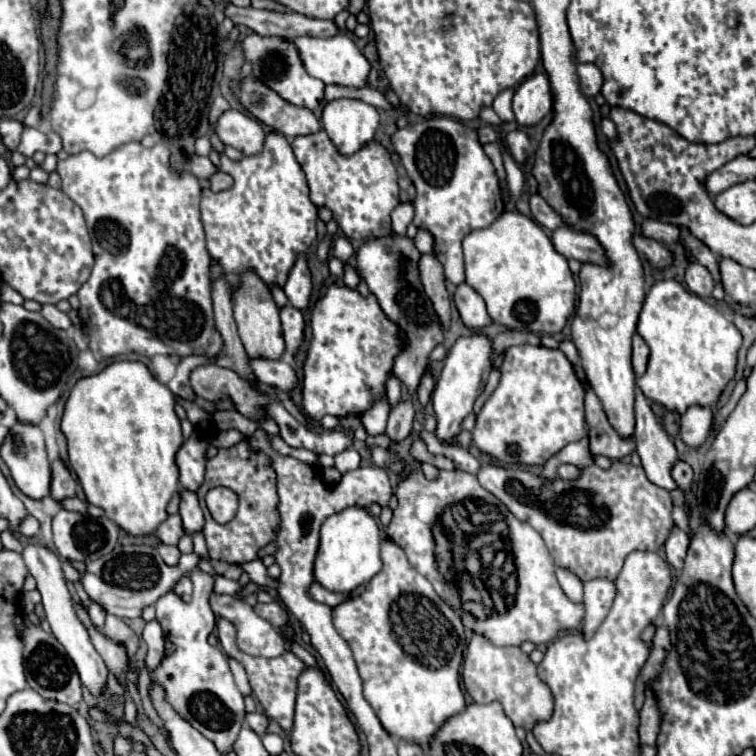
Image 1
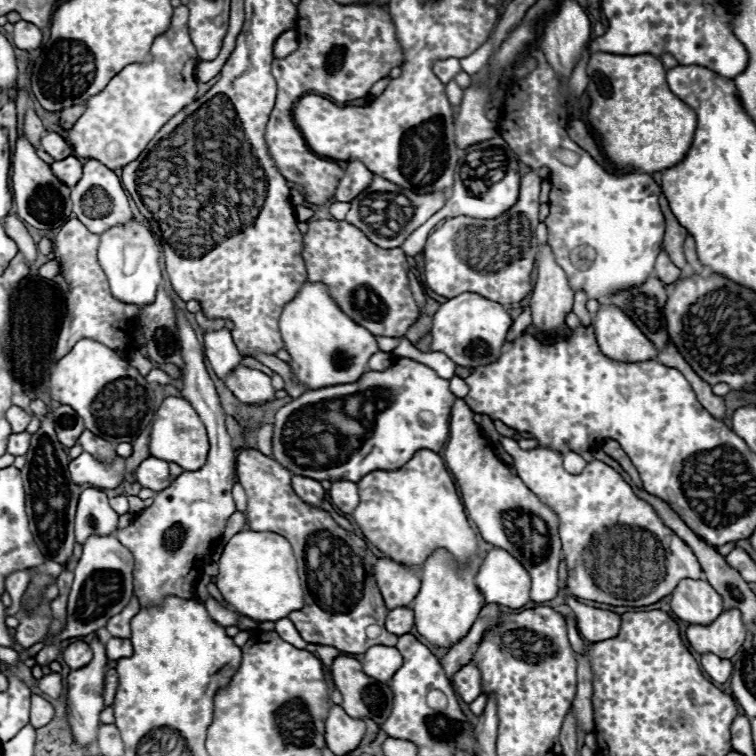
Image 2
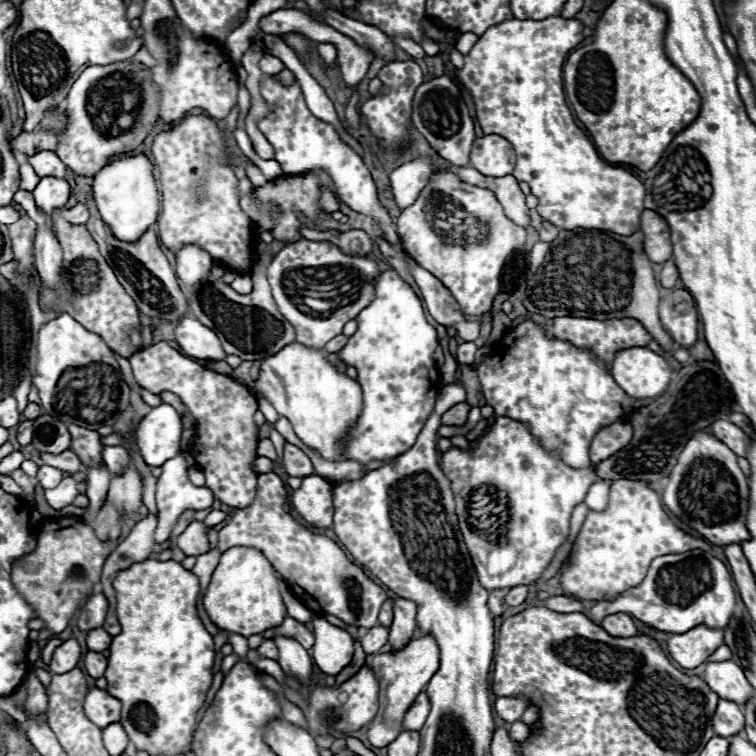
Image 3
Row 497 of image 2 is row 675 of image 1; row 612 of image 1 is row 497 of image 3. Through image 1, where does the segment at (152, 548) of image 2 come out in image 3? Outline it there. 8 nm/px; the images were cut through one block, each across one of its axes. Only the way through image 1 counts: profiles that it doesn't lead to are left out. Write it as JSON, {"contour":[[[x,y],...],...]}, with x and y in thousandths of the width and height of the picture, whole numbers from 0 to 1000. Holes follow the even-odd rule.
{"contour":[[[241,598],[233,606],[225,606],[222,611],[217,611],[214,627],[212,627],[209,643],[206,643],[209,693],[204,708],[205,717],[216,718],[222,714],[230,693],[241,677],[246,677],[246,675],[275,675],[280,669],[280,664],[283,664],[283,656],[280,656],[280,648],[275,643],[257,643],[249,635],[249,616],[246,616]]]}

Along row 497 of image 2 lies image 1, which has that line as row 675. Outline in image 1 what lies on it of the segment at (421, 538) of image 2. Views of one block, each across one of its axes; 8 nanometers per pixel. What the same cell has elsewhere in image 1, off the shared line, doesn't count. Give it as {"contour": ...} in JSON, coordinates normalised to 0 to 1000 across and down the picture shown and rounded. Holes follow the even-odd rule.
{"contour":[[[508,714],[503,738],[508,746],[503,759],[487,770],[476,788],[460,791],[460,796],[444,802],[439,817],[447,839],[460,849],[468,865],[481,905],[481,923],[495,937],[508,966],[526,979],[550,981],[563,989],[571,981],[571,971],[577,971],[598,944],[608,944],[616,937],[614,914],[606,902],[616,849],[614,828],[608,815],[574,783],[571,772],[542,749],[529,722],[519,714]]]}

